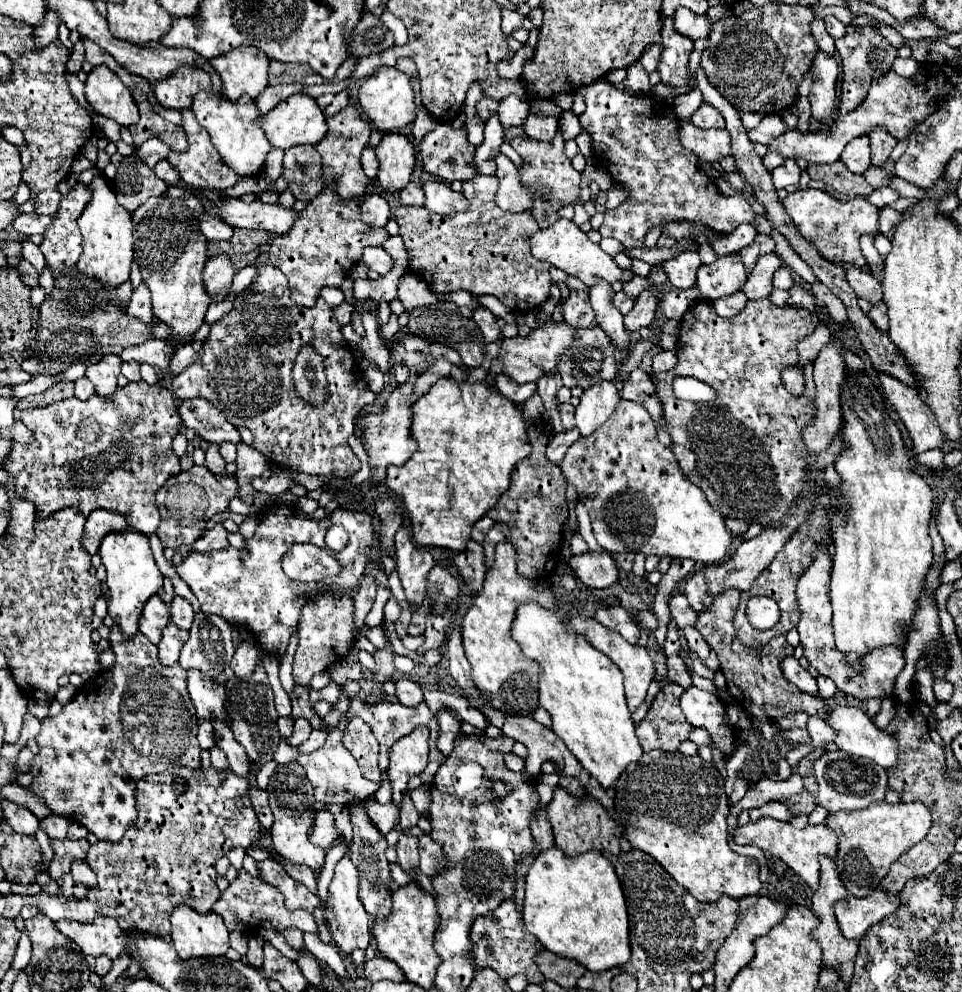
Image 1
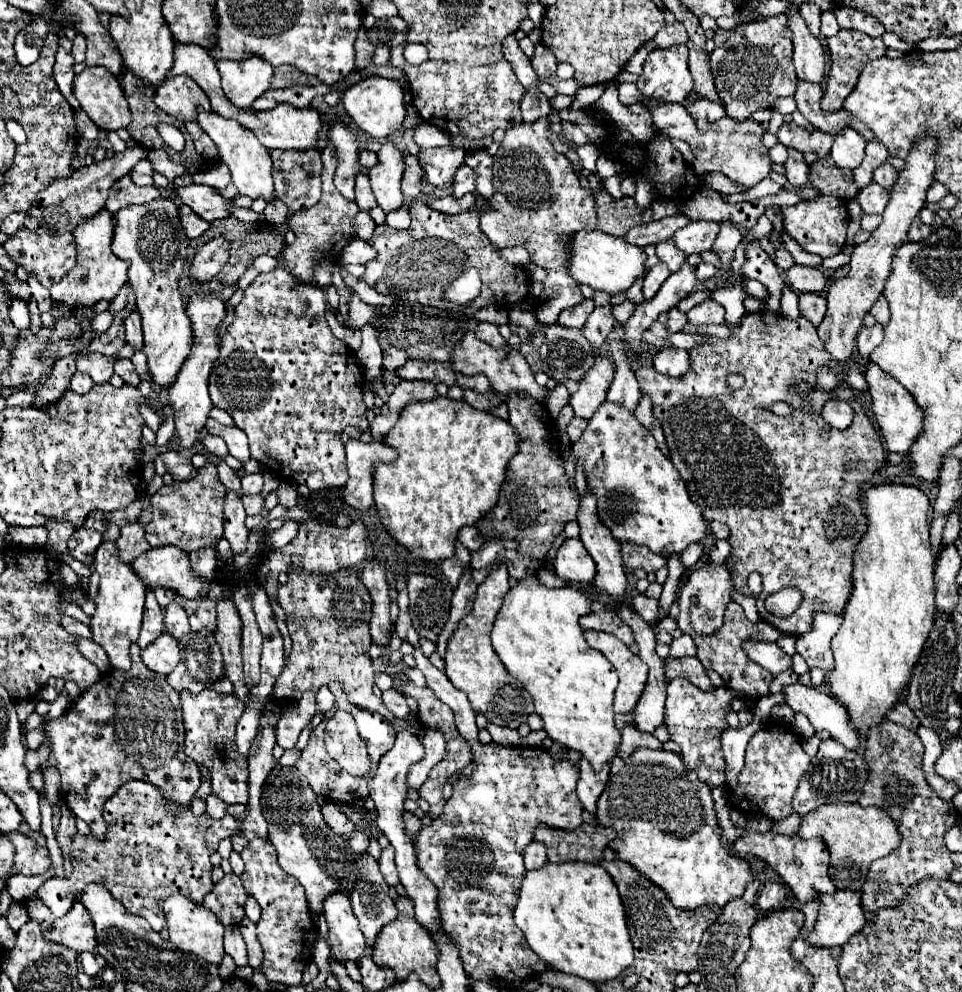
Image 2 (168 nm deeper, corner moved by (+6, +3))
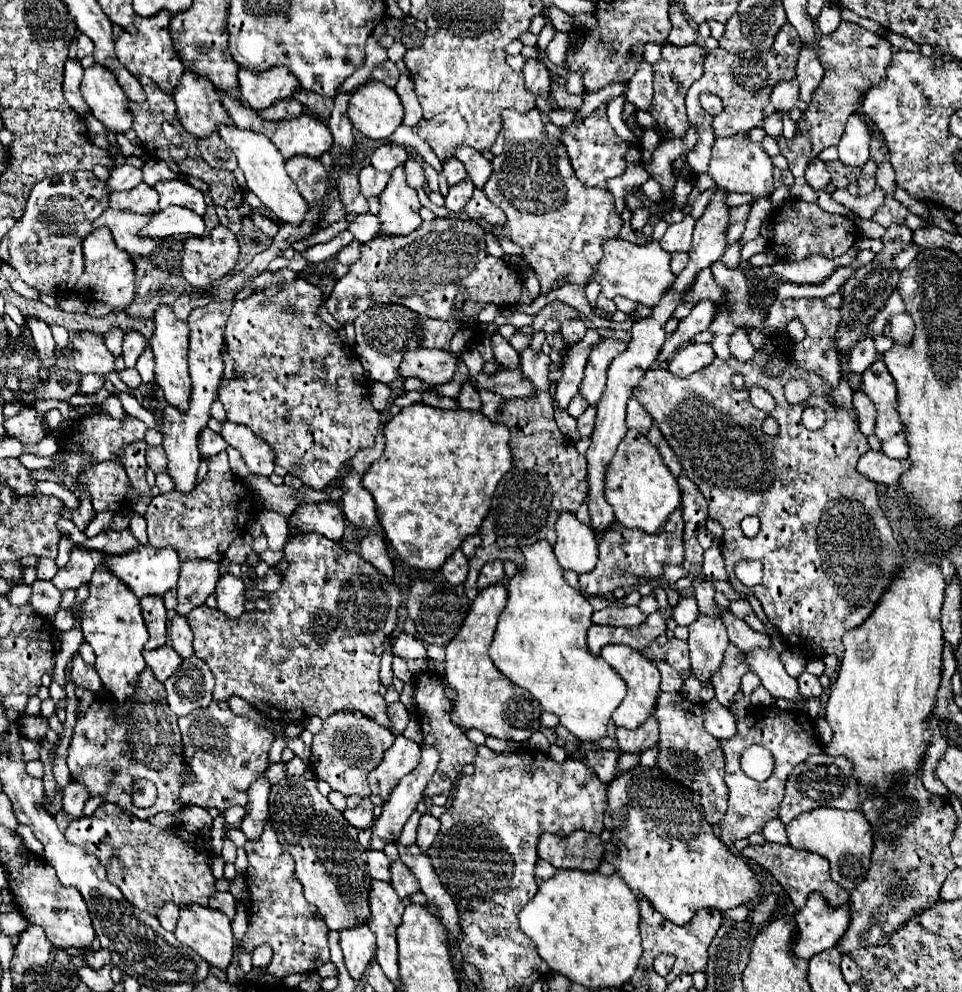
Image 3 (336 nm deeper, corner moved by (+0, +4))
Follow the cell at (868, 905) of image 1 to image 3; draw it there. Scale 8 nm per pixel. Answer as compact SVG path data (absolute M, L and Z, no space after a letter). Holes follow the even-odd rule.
M811 893L805 907L795 913L795 923L797 939L793 951L801 959L811 959L839 943L851 923L851 907L849 903L831 907L821 893Z

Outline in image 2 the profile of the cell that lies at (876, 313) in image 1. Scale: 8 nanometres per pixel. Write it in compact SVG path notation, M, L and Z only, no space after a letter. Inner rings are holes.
M875 324L873 328L863 326L861 334L857 336L857 352L859 352L859 356L861 358L869 358L869 354L873 352L873 348L881 344L881 338L883 338L881 324Z

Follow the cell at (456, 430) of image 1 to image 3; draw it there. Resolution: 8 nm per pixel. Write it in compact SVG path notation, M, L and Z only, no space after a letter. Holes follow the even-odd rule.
M413 403L409 407L403 407L395 417L391 417L383 429L385 433L385 451L383 455L369 467L367 473L363 473L363 485L367 487L367 491L375 497L375 503L377 503L377 517L383 525L383 531L387 535L387 539L393 543L395 551L399 553L399 557L409 565L409 567L415 567L415 569L439 569L449 557L451 553L463 543L463 539L467 535L473 535L479 531L483 519L487 517L489 513L489 507L491 507L491 497L499 485L499 481L503 479L503 475L511 469L511 463L513 463L513 453L511 453L511 447L509 447L509 429L507 425L503 423L493 423L489 421L483 413L479 411L465 411L465 409L437 409L437 407L431 407L431 405L425 405L425 403Z

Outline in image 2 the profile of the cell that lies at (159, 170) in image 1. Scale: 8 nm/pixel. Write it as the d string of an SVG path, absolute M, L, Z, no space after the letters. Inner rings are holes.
M141 160L141 162L137 162L137 166L133 166L129 176L135 184L149 186L149 184L153 184L153 164L149 160Z

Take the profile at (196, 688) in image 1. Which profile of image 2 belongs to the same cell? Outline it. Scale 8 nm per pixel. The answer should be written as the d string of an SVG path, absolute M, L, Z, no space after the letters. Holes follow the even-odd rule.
M203 690L201 694L181 694L181 712L185 724L185 754L209 770L211 794L227 804L247 802L247 758L237 752L235 726L245 710L245 704L233 694L217 694Z

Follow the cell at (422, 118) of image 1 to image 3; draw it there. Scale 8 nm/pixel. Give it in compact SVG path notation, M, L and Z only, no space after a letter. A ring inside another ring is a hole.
M409 159L407 163L405 163L405 169L407 169L407 183L409 183L409 187L413 187L413 189L421 189L421 187L425 187L425 175L423 175L423 169L421 169L421 165L415 161L415 159Z

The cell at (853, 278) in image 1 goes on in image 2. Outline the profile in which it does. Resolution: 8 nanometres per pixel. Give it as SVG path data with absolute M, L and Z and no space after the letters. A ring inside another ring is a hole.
M881 296L881 298L875 302L871 316L875 316L875 320L877 320L881 326L887 326L887 322L891 320L891 312L889 312L889 306L887 306L885 296Z

